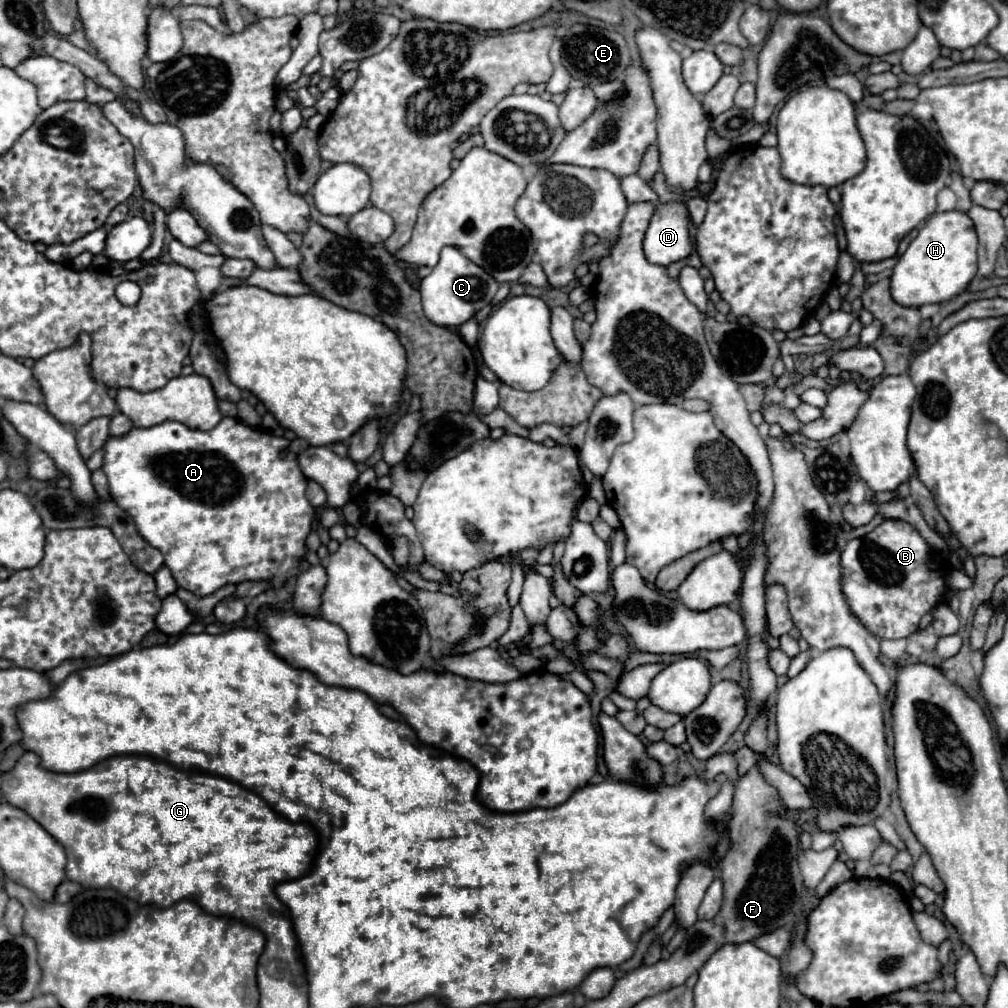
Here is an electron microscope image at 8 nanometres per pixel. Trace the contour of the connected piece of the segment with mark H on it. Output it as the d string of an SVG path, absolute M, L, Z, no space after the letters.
M933 213L899 257L891 275L891 295L899 305L921 307L943 303L963 293L977 273L977 233L967 213Z

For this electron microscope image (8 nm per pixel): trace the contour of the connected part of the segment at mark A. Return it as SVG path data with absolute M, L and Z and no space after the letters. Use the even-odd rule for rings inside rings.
M223 417L219 421L219 425L213 427L211 431L189 429L177 421L171 421L171 423L165 421L165 423L149 427L149 429L133 427L129 433L125 433L125 437L111 437L109 435L107 441L103 443L103 451L105 451L105 455L103 455L103 467L101 469L107 475L107 485L109 485L109 493L111 493L113 501L121 509L125 509L125 513L129 513L133 517L141 537L145 537L145 541L149 541L149 545L153 545L155 549L159 549L163 553L165 567L169 567L177 585L195 593L197 597L211 595L227 583L237 585L241 581L271 581L275 585L281 585L281 583L285 583L289 569L297 567L297 563L303 559L305 537L311 531L311 521L313 521L315 509L311 507L311 503L305 497L307 479L297 465L297 455L289 449L289 439L277 437L277 435L263 431L263 429L253 429L245 423L241 423L239 419Z

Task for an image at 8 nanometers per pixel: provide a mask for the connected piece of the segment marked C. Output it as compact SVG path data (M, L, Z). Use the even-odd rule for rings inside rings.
M443 247L439 263L421 280L421 301L425 315L441 327L459 327L469 321L479 309L489 305L499 283L479 265L469 261L457 247Z

